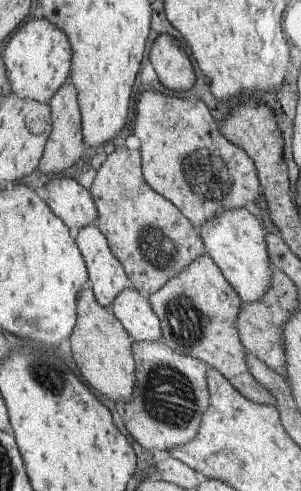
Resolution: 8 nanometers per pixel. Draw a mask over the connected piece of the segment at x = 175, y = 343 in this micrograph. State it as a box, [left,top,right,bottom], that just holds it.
[148,253,274,405]

